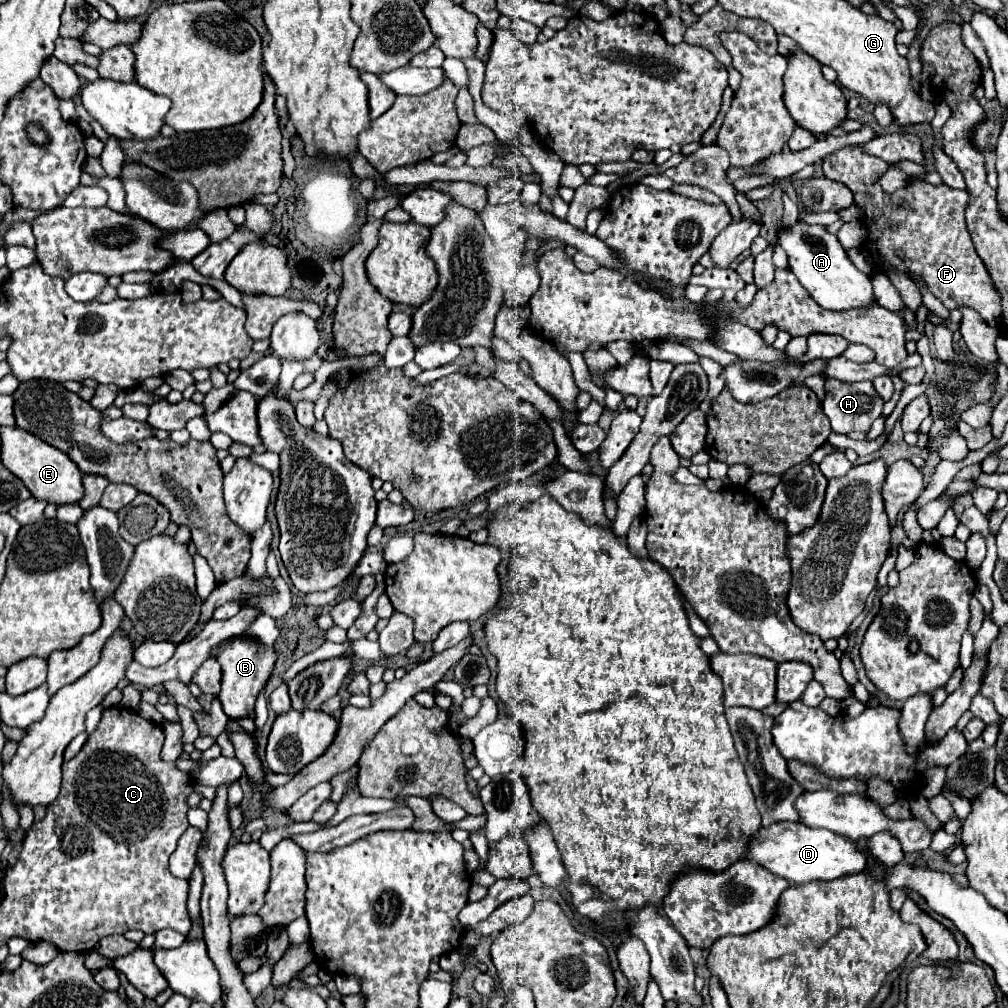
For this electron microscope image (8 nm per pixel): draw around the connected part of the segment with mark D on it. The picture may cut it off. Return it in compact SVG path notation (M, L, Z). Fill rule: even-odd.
M777 822L769 828L761 828L749 842L747 860L753 860L769 872L787 878L791 884L805 884L813 880L835 880L851 874L871 872L867 866L867 854L847 836L839 836L825 828L807 828L795 822Z

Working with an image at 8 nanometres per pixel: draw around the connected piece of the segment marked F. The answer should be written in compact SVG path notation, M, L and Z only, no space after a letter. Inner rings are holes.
M863 144L833 152L827 160L821 160L821 168L825 178L851 188L855 196L853 204L863 212L861 220L867 228L867 242L863 248L871 254L875 272L883 272L885 276L899 272L907 274L913 282L923 280L929 292L949 310L979 310L991 328L999 328L1001 296L995 290L983 260L977 256L965 224L967 190L953 190L947 184L935 186L925 180L915 180L899 192L885 194L879 178L887 172L887 162L867 156Z

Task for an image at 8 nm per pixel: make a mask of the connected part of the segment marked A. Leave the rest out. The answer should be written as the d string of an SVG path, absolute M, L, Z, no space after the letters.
M797 224L791 230L779 228L777 242L789 254L789 268L805 286L809 296L827 310L851 310L851 308L869 308L875 302L871 276L863 274L849 260L845 250L841 248L837 236L829 234L825 226L807 226Z

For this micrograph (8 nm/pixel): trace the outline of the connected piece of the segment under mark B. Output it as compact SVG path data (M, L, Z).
M229 638L223 642L223 648L217 656L221 668L223 668L223 680L221 680L221 692L219 692L219 702L223 704L225 714L231 720L241 720L247 716L253 716L255 712L255 702L259 692L265 688L271 670L275 666L275 650L273 648L261 648L255 640L251 638Z

